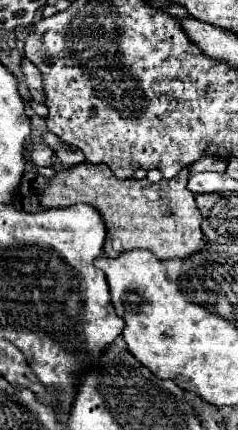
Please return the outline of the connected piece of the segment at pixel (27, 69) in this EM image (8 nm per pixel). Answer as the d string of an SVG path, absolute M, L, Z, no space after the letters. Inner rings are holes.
M27 58L21 62L21 70L23 70L23 74L25 74L25 80L27 80L27 86L29 86L29 90L31 90L31 96L37 100L37 102L41 102L41 104L45 104L45 92L43 92L43 78L41 78L41 72L37 70L37 66L33 66Z

